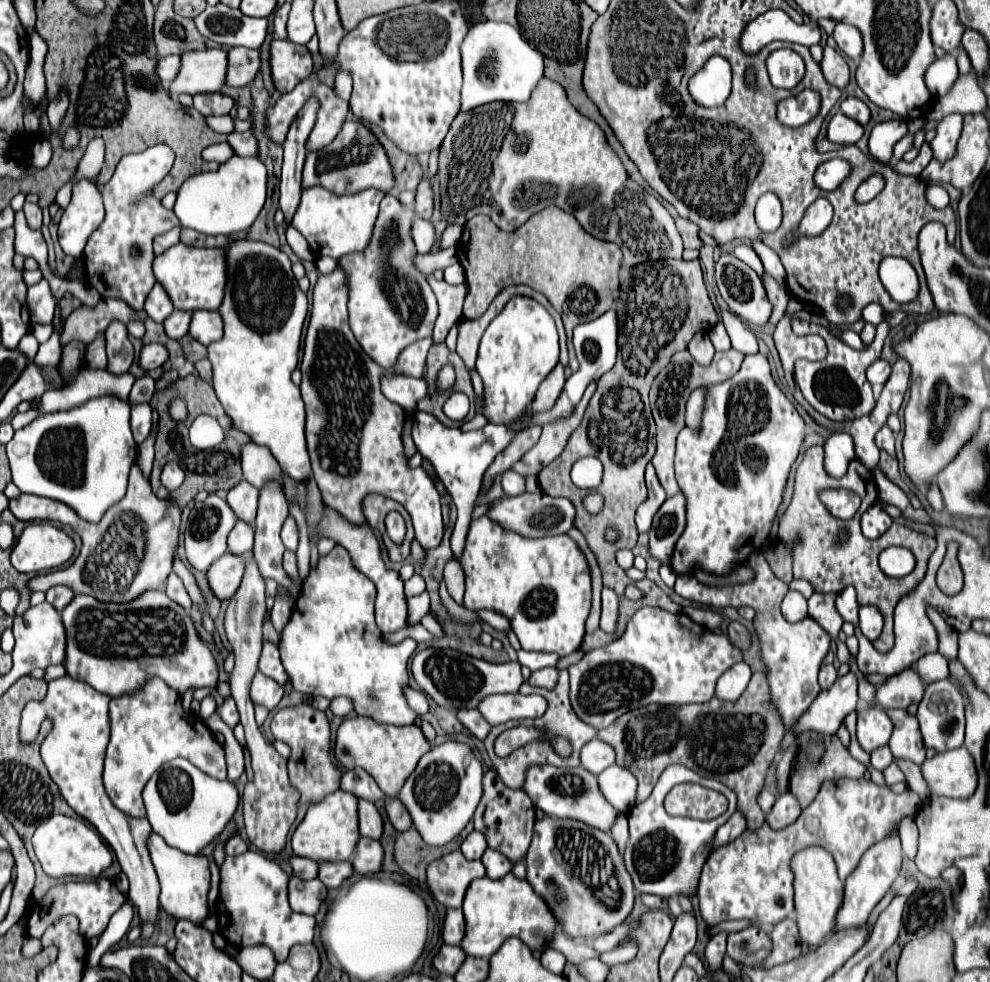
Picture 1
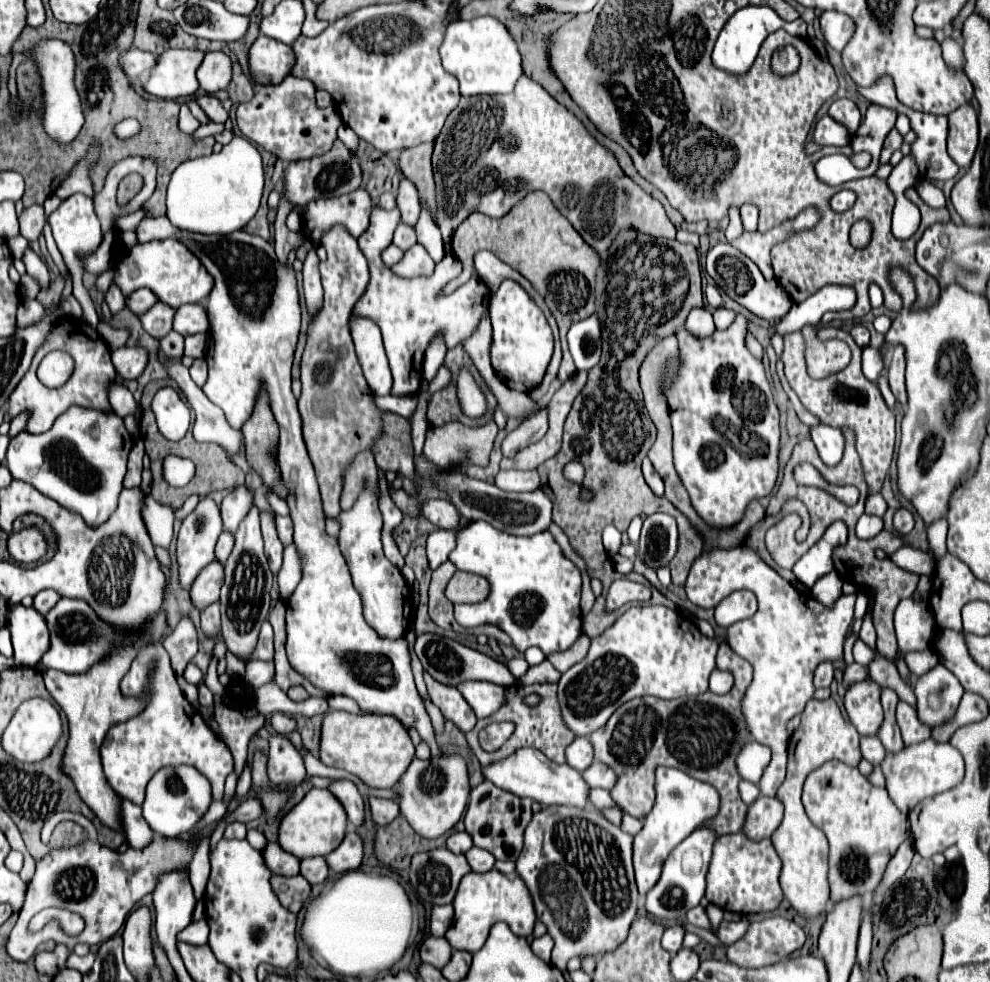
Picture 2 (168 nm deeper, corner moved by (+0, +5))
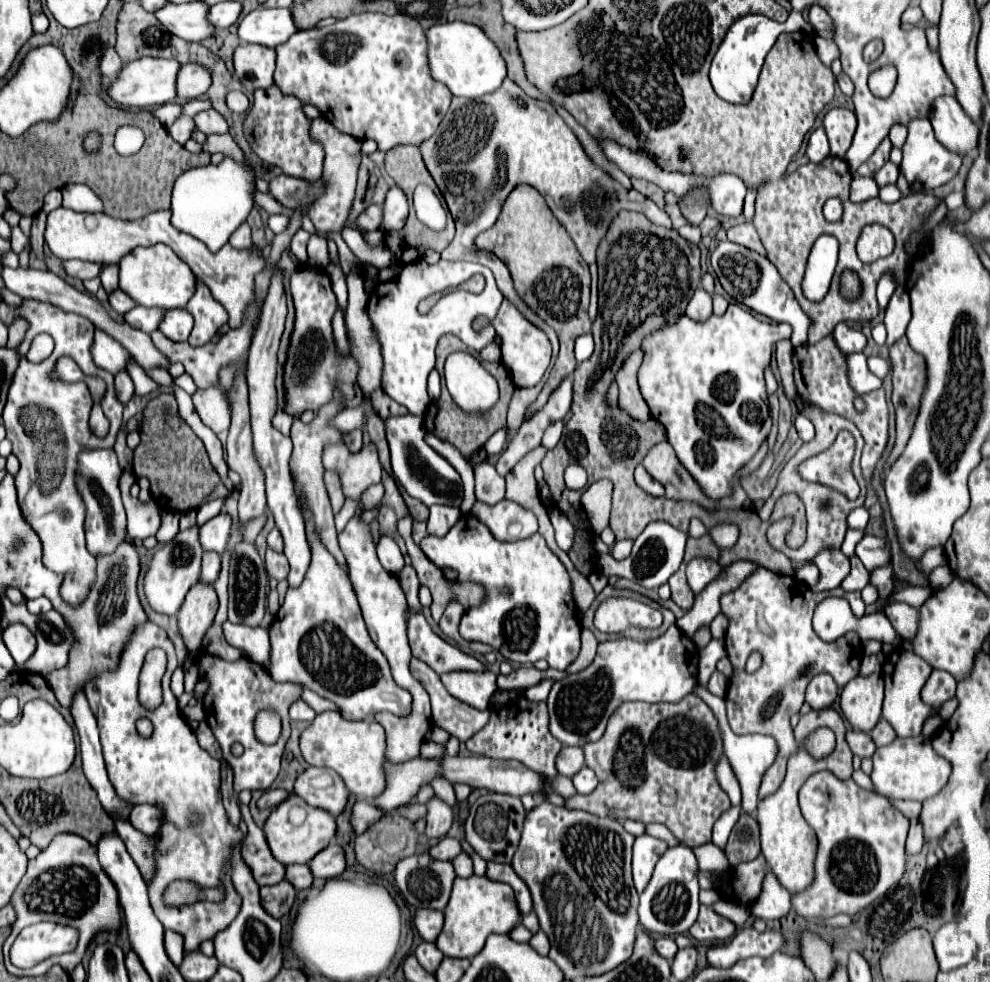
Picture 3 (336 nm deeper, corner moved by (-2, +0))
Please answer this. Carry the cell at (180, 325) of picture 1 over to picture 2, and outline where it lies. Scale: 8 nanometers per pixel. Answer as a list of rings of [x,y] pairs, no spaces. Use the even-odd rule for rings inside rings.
[[[156,302],[152,308],[148,308],[144,314],[138,316],[142,322],[142,328],[154,336],[154,338],[162,338],[172,330],[172,318],[174,318],[174,308]]]

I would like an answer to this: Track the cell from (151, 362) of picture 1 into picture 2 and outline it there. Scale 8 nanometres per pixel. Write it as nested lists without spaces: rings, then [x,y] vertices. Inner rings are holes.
[[[122,346],[112,352],[112,364],[120,380],[136,380],[146,368],[146,350]]]

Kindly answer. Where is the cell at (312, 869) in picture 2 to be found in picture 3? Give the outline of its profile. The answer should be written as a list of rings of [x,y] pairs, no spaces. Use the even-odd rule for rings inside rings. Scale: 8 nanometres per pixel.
[[[308,863],[304,865],[286,865],[286,881],[290,881],[296,889],[310,889],[314,875],[308,867]]]

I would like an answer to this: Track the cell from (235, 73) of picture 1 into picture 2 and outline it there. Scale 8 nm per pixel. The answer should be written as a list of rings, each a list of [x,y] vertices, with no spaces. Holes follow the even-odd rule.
[[[206,52],[202,64],[198,66],[198,86],[202,92],[212,94],[224,90],[230,84],[232,66],[224,52]]]

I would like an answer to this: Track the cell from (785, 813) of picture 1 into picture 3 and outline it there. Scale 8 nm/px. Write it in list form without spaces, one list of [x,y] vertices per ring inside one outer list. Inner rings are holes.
[[[740,815],[724,851],[732,867],[760,855],[760,825],[752,815]]]

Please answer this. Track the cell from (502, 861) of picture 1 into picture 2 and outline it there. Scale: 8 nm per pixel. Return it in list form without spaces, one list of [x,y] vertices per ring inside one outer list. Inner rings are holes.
[[[470,848],[466,852],[466,862],[468,866],[474,870],[474,872],[488,872],[492,870],[494,866],[494,856],[488,852],[488,850],[482,850],[482,848]]]

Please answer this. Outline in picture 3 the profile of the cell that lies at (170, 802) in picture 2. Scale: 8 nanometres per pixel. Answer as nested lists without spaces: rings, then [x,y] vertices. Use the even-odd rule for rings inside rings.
[[[134,805],[130,811],[130,823],[146,835],[160,833],[162,817],[164,817],[164,811],[160,805]]]

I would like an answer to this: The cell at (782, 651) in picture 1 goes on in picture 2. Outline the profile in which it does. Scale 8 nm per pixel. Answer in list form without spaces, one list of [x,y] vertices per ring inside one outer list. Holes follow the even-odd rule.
[[[746,546],[730,550],[714,548],[698,556],[690,568],[684,590],[692,604],[705,609],[716,607],[734,590],[750,590],[758,598],[756,614],[728,628],[728,644],[754,668],[754,676],[746,688],[740,710],[750,736],[772,750],[772,762],[766,766],[758,788],[764,796],[776,796],[787,771],[790,734],[786,730],[786,722],[800,714],[806,702],[813,698],[816,666],[820,662],[836,662],[844,658],[842,646],[854,620],[856,594],[842,594],[834,606],[828,608],[798,592],[794,584],[780,578],[778,572],[774,572],[754,550]]]

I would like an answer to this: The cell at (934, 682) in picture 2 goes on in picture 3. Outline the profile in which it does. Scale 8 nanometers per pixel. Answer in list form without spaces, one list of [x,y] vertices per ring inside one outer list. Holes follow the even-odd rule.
[[[934,669],[922,689],[924,703],[928,703],[928,707],[932,707],[932,711],[938,713],[946,701],[954,699],[954,695],[956,695],[956,679],[952,679],[948,671]]]

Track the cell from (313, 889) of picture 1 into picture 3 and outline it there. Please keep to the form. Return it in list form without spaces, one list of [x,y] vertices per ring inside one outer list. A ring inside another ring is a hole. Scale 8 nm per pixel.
[[[282,881],[278,885],[266,885],[260,887],[260,897],[262,897],[262,907],[272,915],[272,917],[282,917],[288,915],[294,901],[296,901],[296,887],[292,883]]]

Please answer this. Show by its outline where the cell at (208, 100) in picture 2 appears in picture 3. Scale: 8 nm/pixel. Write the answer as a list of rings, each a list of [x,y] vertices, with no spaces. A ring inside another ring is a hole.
[[[214,109],[202,111],[202,113],[194,115],[194,121],[196,121],[196,127],[200,131],[204,131],[206,135],[212,135],[212,133],[228,133],[226,119],[218,111],[214,111]]]

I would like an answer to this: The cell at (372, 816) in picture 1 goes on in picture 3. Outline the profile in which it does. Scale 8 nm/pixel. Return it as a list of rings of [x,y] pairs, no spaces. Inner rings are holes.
[[[308,767],[294,785],[296,795],[308,801],[312,807],[330,811],[334,817],[344,813],[350,793],[344,787],[340,775],[328,767]]]

